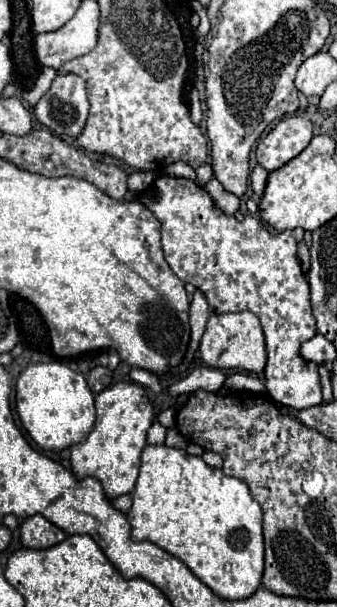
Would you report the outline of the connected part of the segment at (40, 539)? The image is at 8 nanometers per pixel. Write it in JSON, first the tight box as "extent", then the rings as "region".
{"extent":[20,514,66,550],"region":[[[40,514],[30,516],[20,524],[20,540],[22,540],[24,548],[44,550],[44,548],[56,546],[64,538],[66,538],[66,534]]]}

